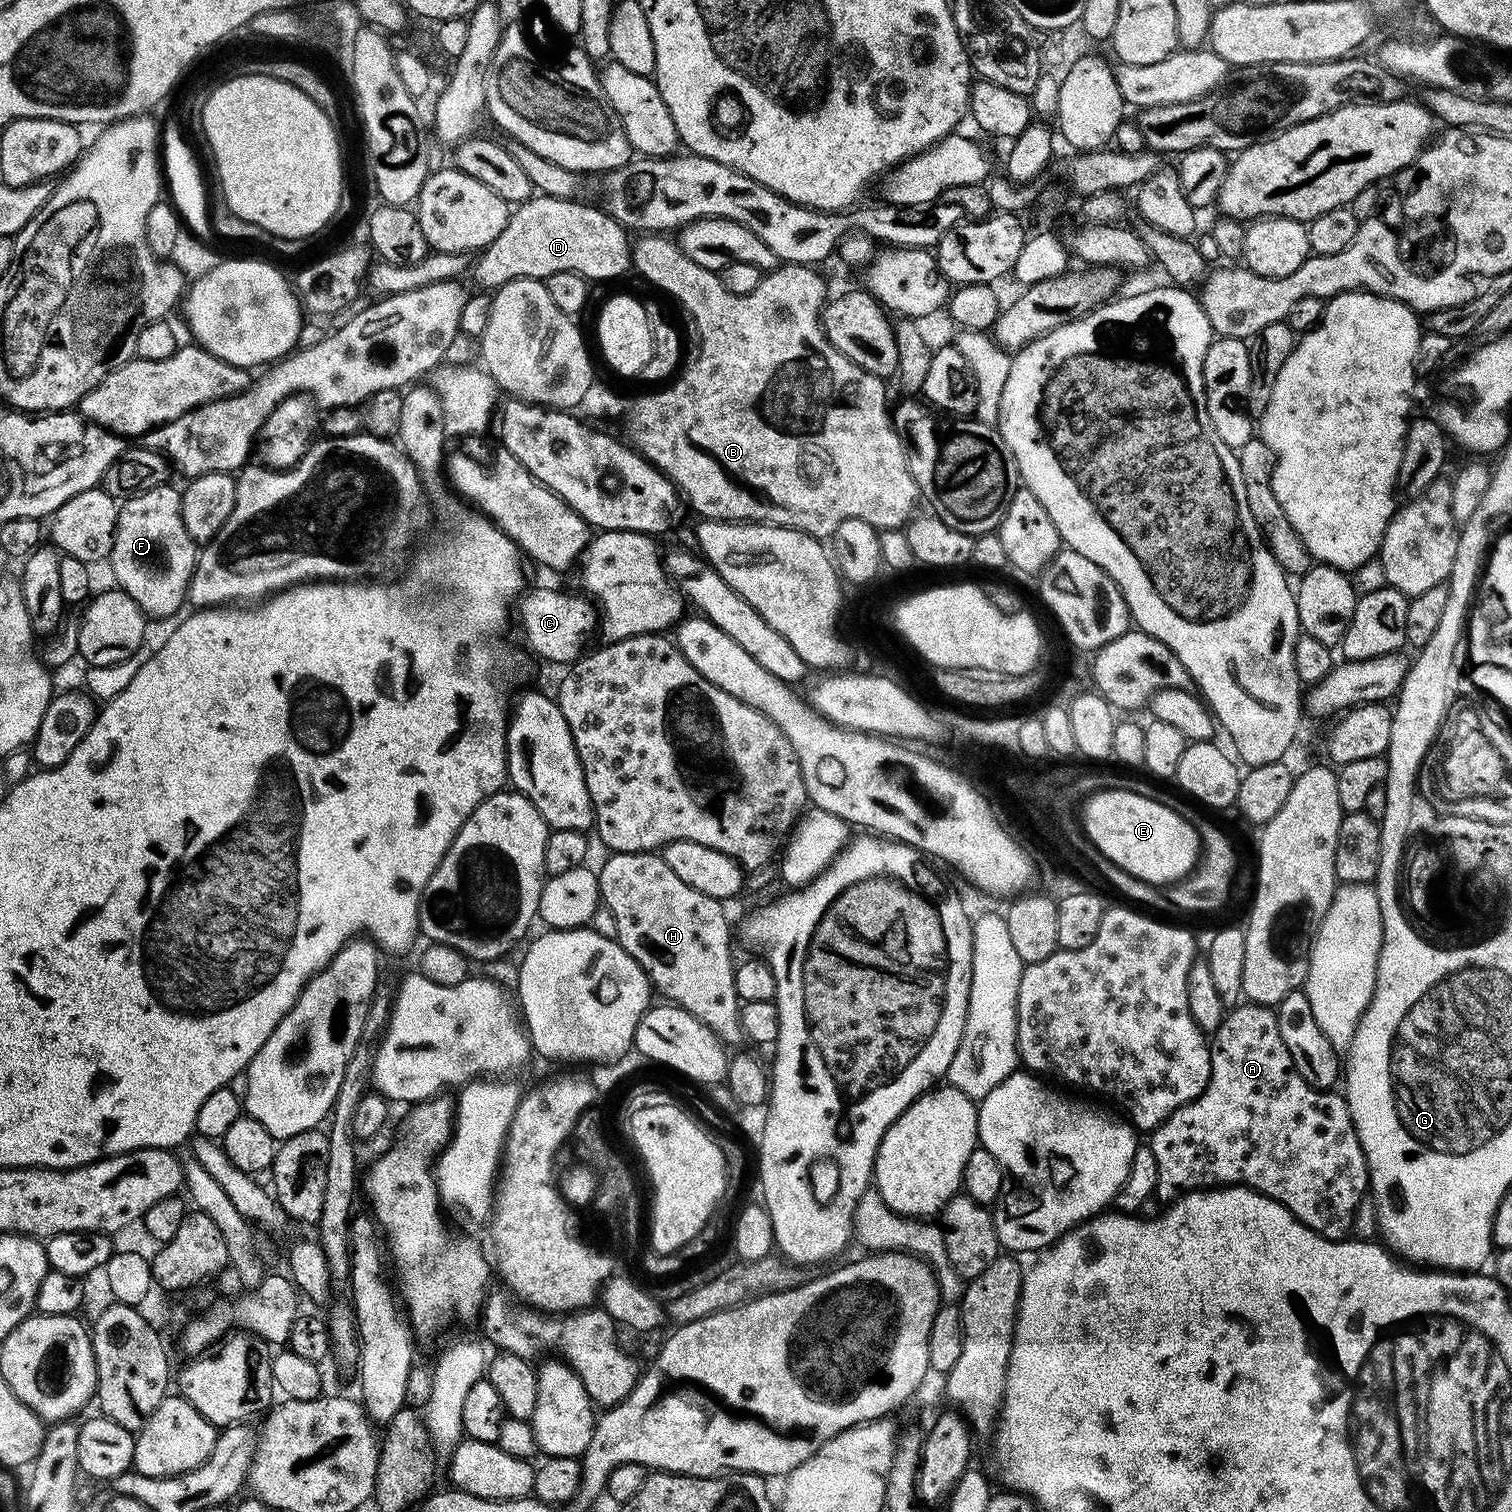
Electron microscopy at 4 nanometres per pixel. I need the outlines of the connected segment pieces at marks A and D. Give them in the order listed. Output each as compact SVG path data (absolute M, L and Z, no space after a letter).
M1240 1002L1236 1008L1227 1013L1224 1021L1218 1026L1218 1030L1211 1037L1212 1061L1210 1062L1210 1078L1206 1090L1186 1106L1174 1110L1165 1120L1159 1124L1150 1134L1150 1146L1154 1150L1154 1158L1158 1162L1158 1186L1155 1199L1157 1201L1171 1202L1179 1200L1185 1192L1199 1192L1210 1188L1222 1188L1225 1186L1243 1186L1253 1188L1254 1191L1268 1196L1274 1202L1286 1206L1290 1214L1297 1216L1310 1230L1314 1230L1327 1240L1345 1239L1353 1231L1356 1223L1356 1210L1360 1207L1369 1191L1368 1163L1362 1154L1362 1146L1358 1142L1358 1134L1354 1130L1354 1122L1350 1118L1348 1101L1336 1090L1321 1090L1312 1088L1296 1073L1294 1062L1282 1042L1282 1034L1278 1034L1278 1022L1275 1011L1265 1004L1249 1004Z
M536 194L531 200L515 205L508 213L506 230L479 253L470 276L484 290L498 289L510 280L545 281L550 274L562 270L582 274L590 282L618 279L632 268L629 233L603 207L584 203L579 199Z

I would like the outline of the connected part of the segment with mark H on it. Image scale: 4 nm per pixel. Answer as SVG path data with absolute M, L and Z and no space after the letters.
M613 852L607 857L609 860L605 862L601 868L598 868L600 877L600 898L603 907L608 908L614 916L615 925L617 926L617 940L626 950L626 954L630 954L630 958L634 958L634 962L638 962L638 966L642 966L642 970L652 982L652 987L657 993L660 992L665 1001L674 1003L680 1008L685 1008L687 1012L699 1014L700 1021L712 1031L716 1037L725 1045L731 1046L739 1040L745 1039L745 1034L740 1028L739 1011L724 1012L727 1008L735 1009L738 1004L736 987L734 986L734 963L732 964L732 936L734 940L734 928L728 925L728 916L724 913L725 905L719 900L710 898L706 894L702 894L698 890L694 890L694 886L686 886L686 882L682 882L682 878L678 878L678 874L674 874L674 870L670 870L670 866L666 866L663 855L656 852L635 852L634 854L626 854L625 852Z

